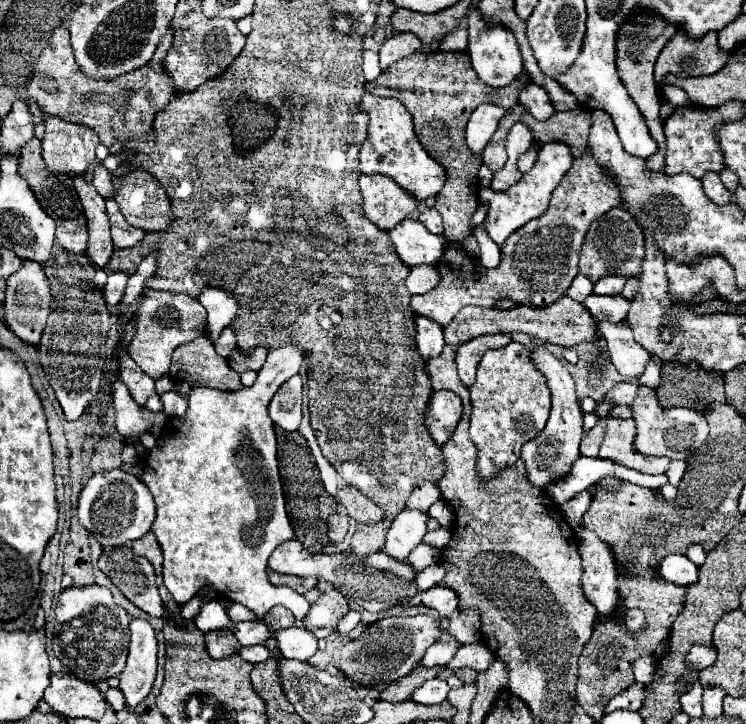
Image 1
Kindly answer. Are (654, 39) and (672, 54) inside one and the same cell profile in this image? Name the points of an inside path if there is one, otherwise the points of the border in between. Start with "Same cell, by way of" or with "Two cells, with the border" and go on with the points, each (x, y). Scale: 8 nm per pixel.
Two cells, with the border (662, 96), (659, 95), (655, 85), (655, 63), (668, 40), (671, 40), (676, 35), (676, 32), (679, 31)

